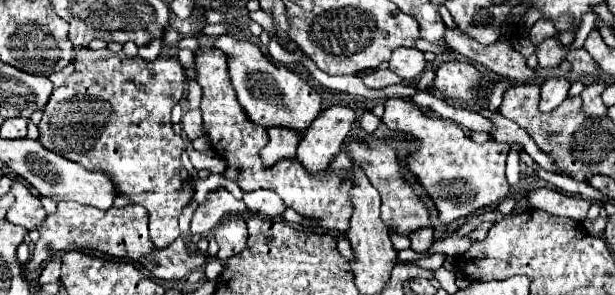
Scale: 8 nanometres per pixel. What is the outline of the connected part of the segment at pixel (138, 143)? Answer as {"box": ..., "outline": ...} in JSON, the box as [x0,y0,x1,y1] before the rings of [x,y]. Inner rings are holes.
{"box":[38,46,194,250],"outline":[[[164,46],[154,62],[146,62],[140,56],[130,58],[124,52],[110,52],[108,48],[106,50],[82,48],[74,56],[72,76],[66,78],[66,82],[52,92],[44,108],[44,116],[38,124],[40,130],[38,142],[44,148],[62,154],[68,160],[74,160],[84,168],[104,170],[108,176],[112,176],[116,188],[120,188],[124,193],[120,196],[126,196],[132,200],[132,204],[140,204],[148,210],[150,240],[158,250],[168,248],[168,244],[172,244],[180,236],[178,216],[194,196],[194,180],[180,160],[182,152],[186,150],[186,142],[182,136],[174,134],[170,122],[170,112],[174,104],[178,104],[178,100],[182,98],[186,80],[188,80],[186,70],[176,60],[176,48],[170,46]]]}

